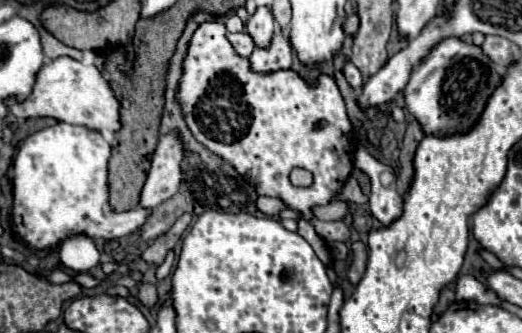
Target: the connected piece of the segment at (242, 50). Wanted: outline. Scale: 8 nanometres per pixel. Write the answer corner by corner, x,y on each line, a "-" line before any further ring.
241,31
241,33
229,33
227,37
229,37
229,41
233,43
233,47
237,49
237,53
241,57
249,57
253,53
255,41
251,41
251,37
247,37
245,31

